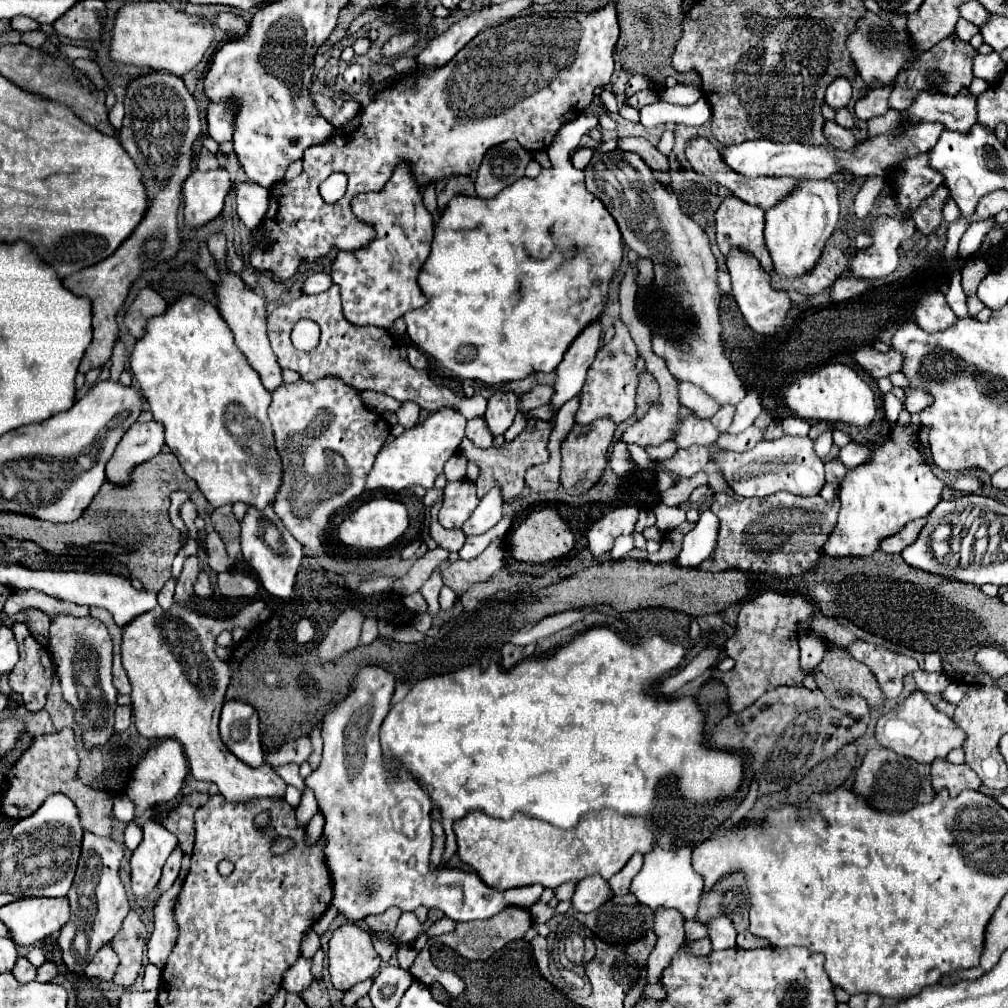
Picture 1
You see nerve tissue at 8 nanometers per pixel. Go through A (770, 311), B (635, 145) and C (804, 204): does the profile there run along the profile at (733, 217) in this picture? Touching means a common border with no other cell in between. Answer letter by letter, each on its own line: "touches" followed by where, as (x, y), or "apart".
A: touches (748, 253)
B: apart
C: touches (765, 242)

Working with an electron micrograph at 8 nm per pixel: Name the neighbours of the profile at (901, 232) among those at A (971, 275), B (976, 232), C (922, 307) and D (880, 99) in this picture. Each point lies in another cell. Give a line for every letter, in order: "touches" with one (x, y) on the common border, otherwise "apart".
A: apart
B: apart
C: apart
D: apart

